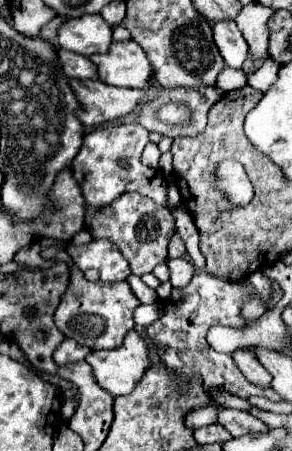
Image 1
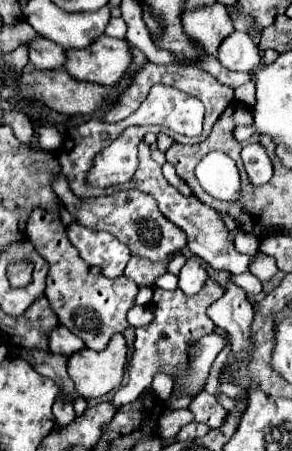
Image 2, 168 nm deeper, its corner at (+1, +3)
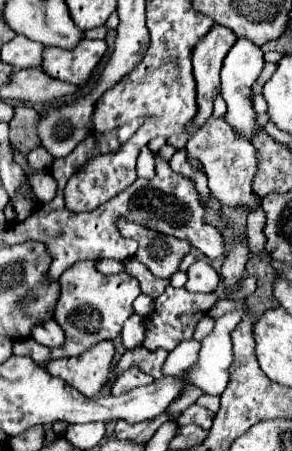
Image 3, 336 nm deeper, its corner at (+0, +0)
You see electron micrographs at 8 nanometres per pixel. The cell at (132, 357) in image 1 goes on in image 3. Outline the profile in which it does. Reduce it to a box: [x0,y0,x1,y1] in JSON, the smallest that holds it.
[44,341,114,397]

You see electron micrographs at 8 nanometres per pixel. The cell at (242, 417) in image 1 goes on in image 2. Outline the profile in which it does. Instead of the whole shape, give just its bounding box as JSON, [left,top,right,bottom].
[189,390,227,428]

